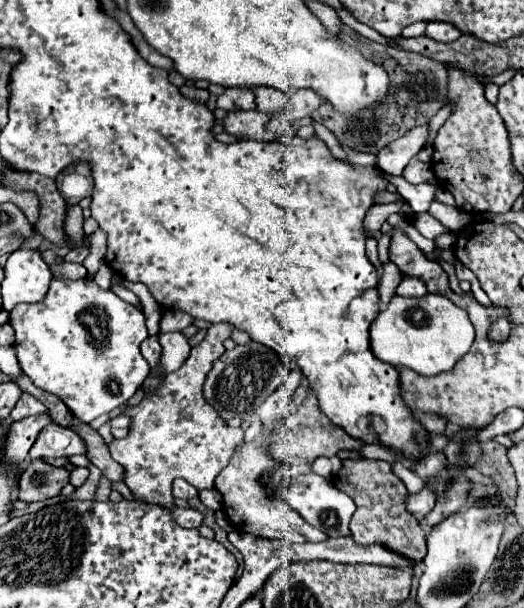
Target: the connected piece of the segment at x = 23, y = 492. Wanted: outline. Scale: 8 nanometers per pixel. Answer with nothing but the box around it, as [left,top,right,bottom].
[19,459,69,503]

